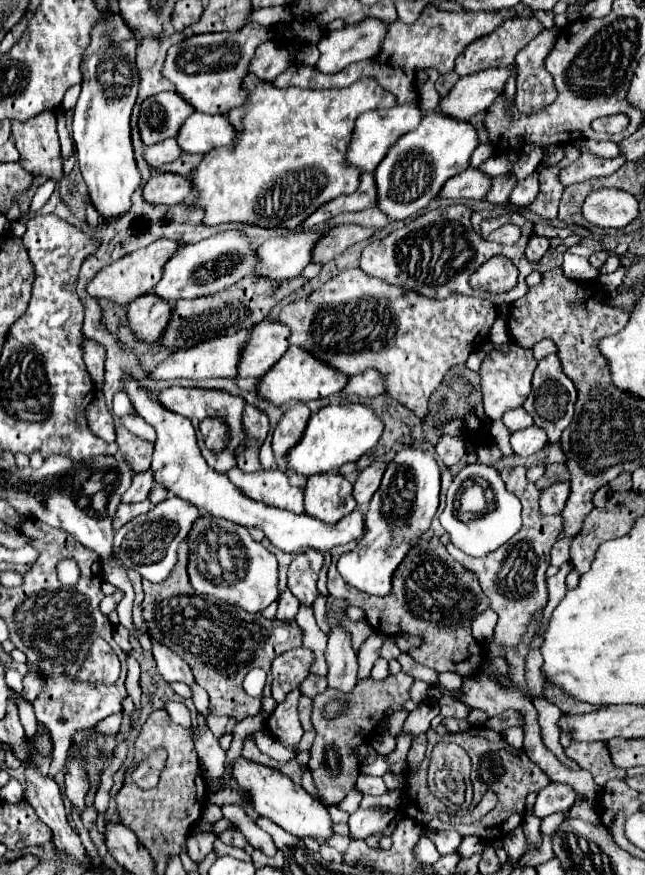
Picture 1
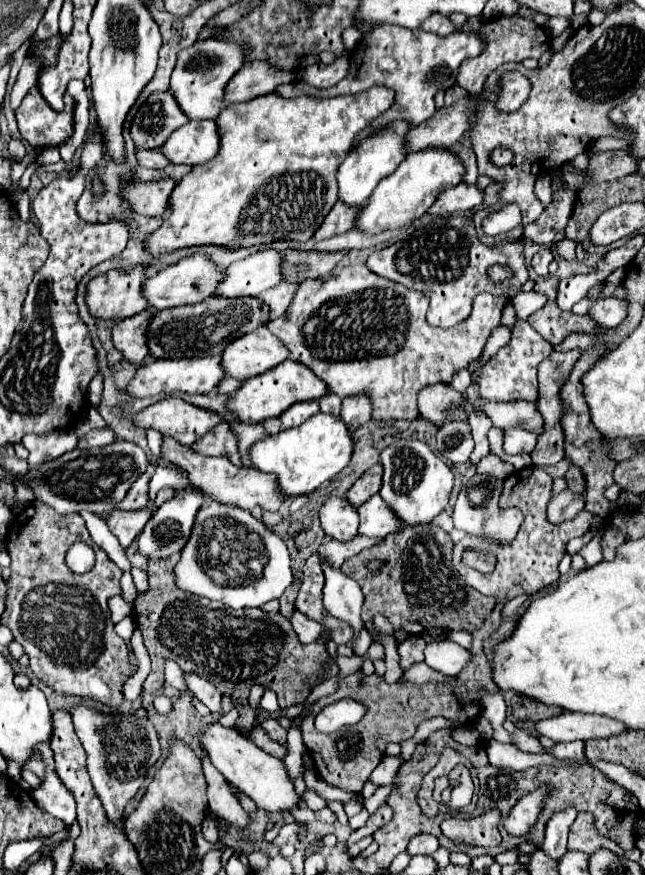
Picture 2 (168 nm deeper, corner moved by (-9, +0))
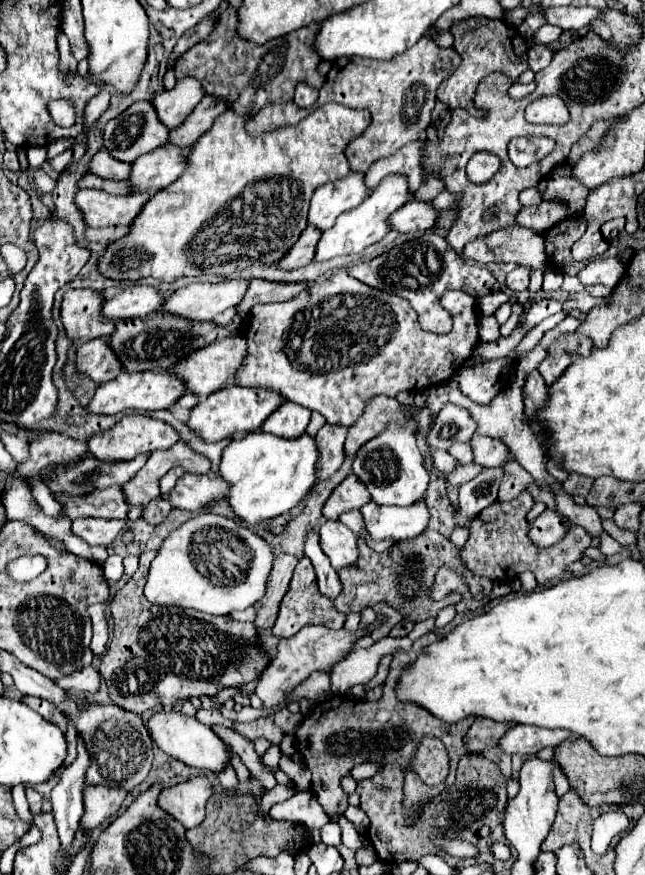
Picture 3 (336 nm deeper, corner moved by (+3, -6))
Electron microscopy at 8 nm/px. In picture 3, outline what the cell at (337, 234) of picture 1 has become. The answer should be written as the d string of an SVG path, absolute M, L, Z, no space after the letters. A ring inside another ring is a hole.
M250 280L248 290L244 294L244 298L240 300L240 304L236 306L236 314L238 316L246 316L248 310L254 304L268 304L268 302L282 302L282 300L290 300L294 298L304 286L308 286L306 282L302 284L278 284L278 282L266 282L266 280Z

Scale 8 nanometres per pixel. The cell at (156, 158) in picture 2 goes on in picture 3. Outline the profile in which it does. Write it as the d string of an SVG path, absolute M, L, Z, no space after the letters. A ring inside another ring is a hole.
M104 148L90 160L88 164L88 172L96 174L100 178L108 178L108 180L126 180L126 176L130 174L130 164L122 164L118 160L114 160L108 152L104 152Z

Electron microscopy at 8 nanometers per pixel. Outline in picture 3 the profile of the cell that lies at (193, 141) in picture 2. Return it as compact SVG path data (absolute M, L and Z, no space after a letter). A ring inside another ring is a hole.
M158 148L156 152L140 156L130 166L130 192L154 194L160 188L170 186L186 168L186 158L178 148Z

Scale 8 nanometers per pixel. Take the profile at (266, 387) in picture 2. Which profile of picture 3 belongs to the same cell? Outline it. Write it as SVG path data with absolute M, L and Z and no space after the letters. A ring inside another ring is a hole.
M236 384L224 386L218 392L210 394L208 398L200 400L186 420L188 428L192 432L198 432L198 436L206 442L218 442L224 438L234 436L236 432L254 432L262 426L262 422L282 404L282 398L276 392L266 390L252 390L252 388L238 388Z

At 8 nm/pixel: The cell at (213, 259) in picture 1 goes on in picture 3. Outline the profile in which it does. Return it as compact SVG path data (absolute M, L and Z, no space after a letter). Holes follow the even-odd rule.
M136 284L124 288L114 298L106 300L102 306L102 316L110 320L124 320L124 318L142 318L150 312L156 312L162 306L164 296L146 284Z

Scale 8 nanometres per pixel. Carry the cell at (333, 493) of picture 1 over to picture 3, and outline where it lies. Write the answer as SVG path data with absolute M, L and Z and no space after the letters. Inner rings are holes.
M326 520L320 530L320 544L322 544L322 550L326 552L326 556L330 558L332 562L332 568L336 572L344 570L344 568L350 568L358 562L358 546L356 546L356 534L346 528L340 520Z

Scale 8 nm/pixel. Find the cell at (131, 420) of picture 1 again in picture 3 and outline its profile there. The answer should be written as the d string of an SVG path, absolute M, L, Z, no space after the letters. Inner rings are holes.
M184 474L168 494L168 502L180 510L200 510L216 498L226 498L228 484L220 478Z

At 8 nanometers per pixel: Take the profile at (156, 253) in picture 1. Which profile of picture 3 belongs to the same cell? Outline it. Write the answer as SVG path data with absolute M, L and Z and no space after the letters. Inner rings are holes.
M68 290L64 294L60 318L70 340L94 340L114 332L114 322L102 320L98 308L102 308L102 296L94 290Z

